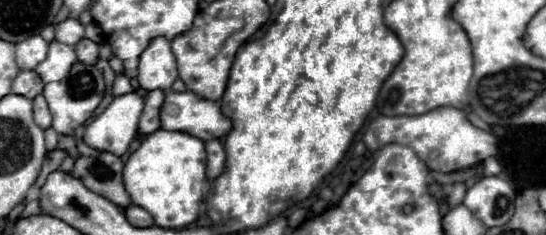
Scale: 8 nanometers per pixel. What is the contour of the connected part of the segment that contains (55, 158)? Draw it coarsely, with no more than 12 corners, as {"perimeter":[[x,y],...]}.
{"perimeter":[[54,150],[46,156],[36,186],[46,182],[50,172],[58,170],[66,150]]}

